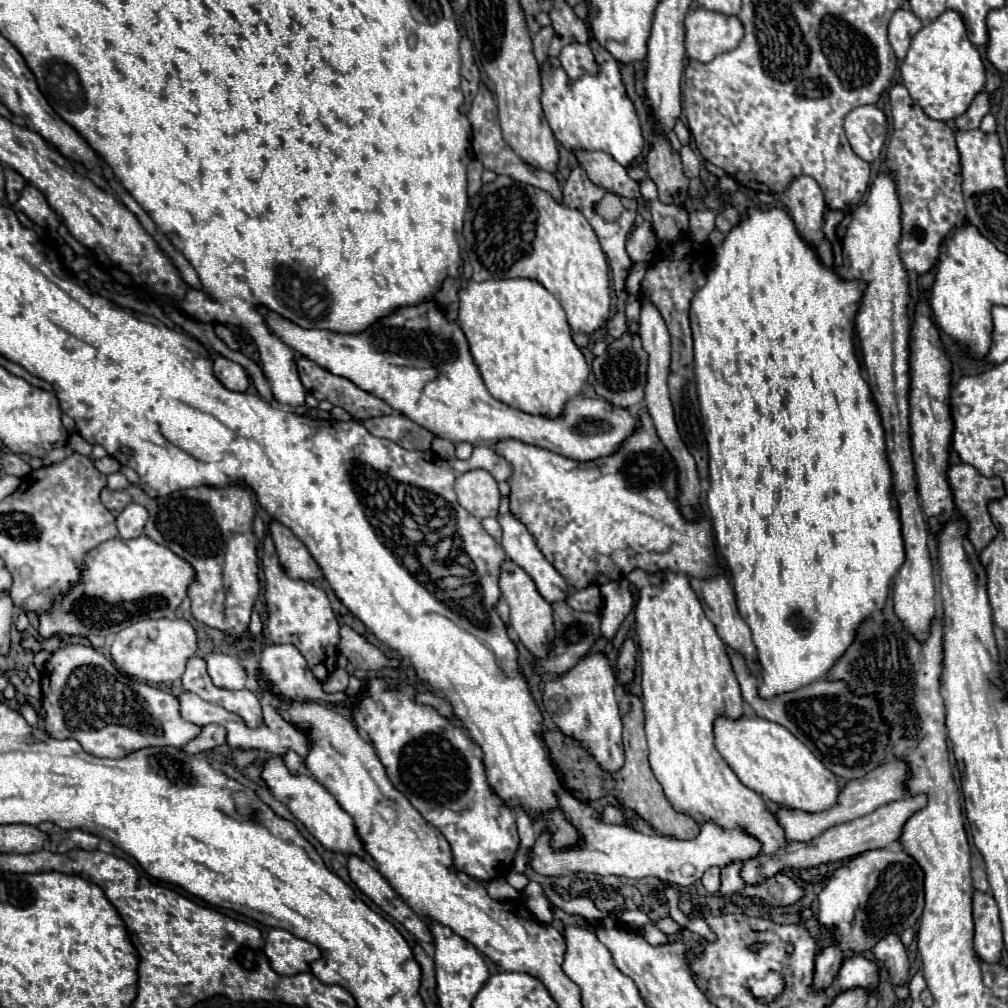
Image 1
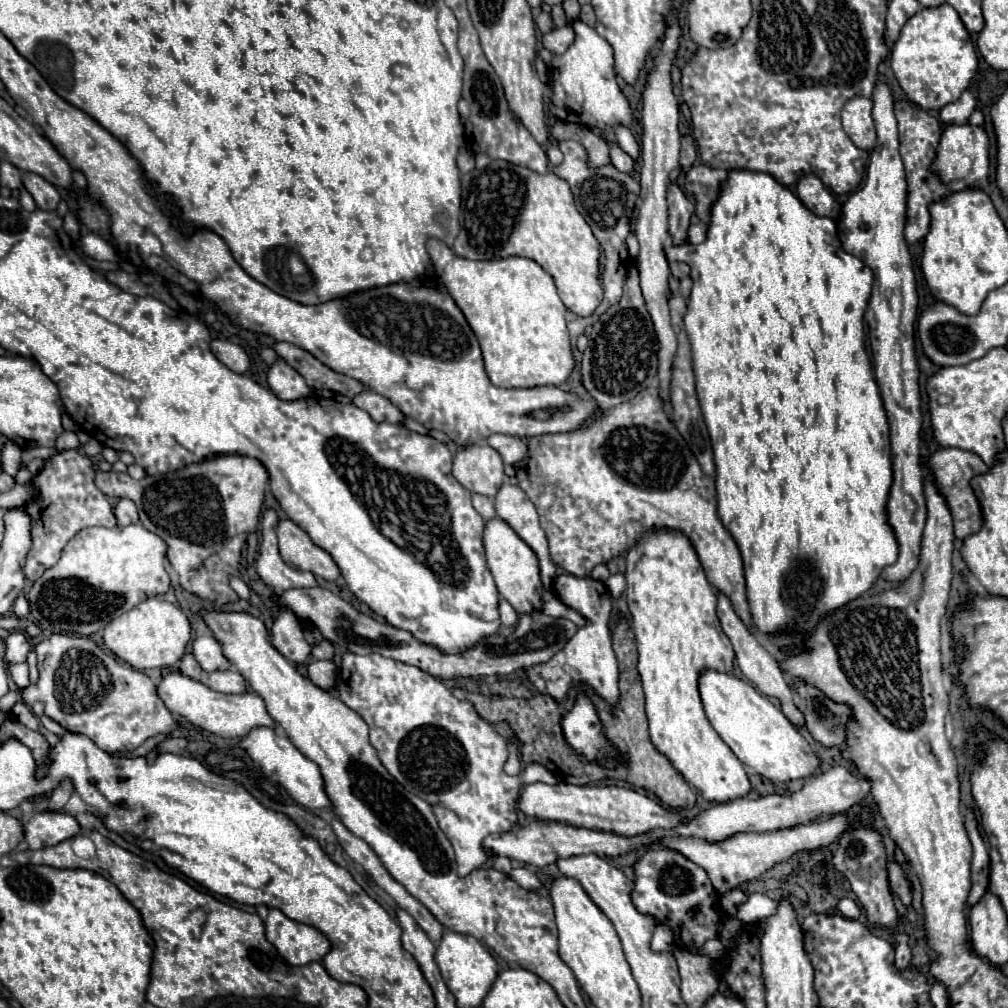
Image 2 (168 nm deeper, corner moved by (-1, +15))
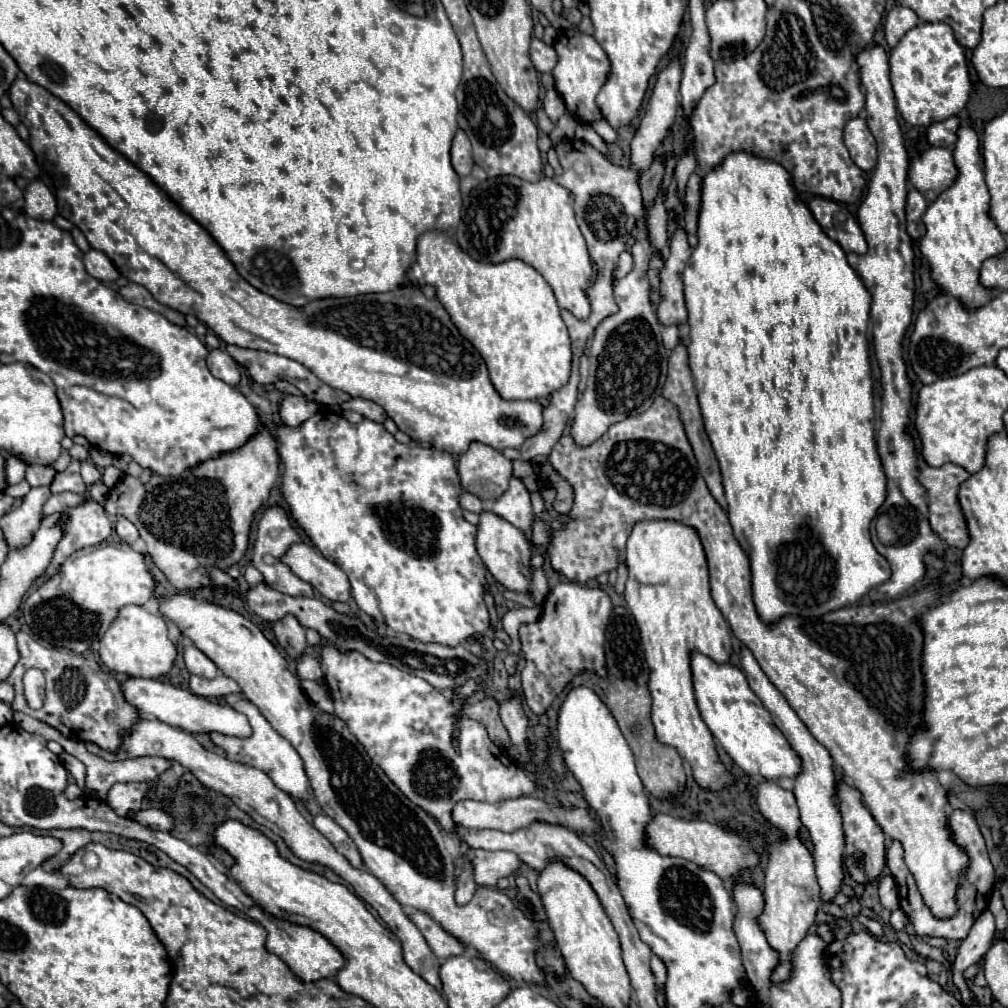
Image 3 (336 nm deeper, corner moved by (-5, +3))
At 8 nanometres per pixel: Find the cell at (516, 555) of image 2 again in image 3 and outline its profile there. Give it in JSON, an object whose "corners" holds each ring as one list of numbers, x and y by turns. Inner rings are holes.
{"corners":[[481,512,479,514,479,524,477,524,477,552,491,572,491,576,501,582,507,590,515,592,527,592,531,584,531,570,529,570,529,560,531,560,531,546,525,538,525,534,515,528,511,522,505,518,493,514,493,512]]}

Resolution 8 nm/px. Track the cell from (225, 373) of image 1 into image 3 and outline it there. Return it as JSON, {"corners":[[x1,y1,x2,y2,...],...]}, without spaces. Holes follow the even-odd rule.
{"corners":[[211,350,207,356,207,368,211,370,211,374,231,386,239,384,241,372,239,372,239,364,225,352,225,350]]}

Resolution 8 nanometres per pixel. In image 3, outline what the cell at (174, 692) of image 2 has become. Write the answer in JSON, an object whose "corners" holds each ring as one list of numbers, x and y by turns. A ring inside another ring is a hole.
{"corners":[[129,676,125,682,121,682,121,692,123,692,123,698,131,706,135,706,139,716,143,716,143,718,161,720,165,724,171,724,171,726,187,730,187,732,221,732,221,734,239,736,239,738,251,736,251,726,249,726,245,714,233,710,227,704,207,702,205,698,201,698,193,692,187,692,183,688,177,688,171,682]]}

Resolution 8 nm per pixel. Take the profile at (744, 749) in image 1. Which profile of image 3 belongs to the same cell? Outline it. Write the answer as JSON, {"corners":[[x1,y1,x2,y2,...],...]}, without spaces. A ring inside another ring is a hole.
{"corners":[[691,652,691,672,693,688,701,718,715,736,715,740,725,748,725,752,735,760,735,764,747,774,763,776,775,780,781,776,795,778,801,772,799,756,791,750,789,742,781,730,773,724,771,714,749,688,745,674,733,664,717,664,701,652]]}

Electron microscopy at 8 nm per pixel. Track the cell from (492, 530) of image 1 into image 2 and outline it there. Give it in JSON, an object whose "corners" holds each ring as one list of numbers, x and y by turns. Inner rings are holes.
{"corners":[[473,494,473,508,483,516,483,520,493,520,493,518,497,516,493,500,491,500,491,498,487,498,487,496]]}

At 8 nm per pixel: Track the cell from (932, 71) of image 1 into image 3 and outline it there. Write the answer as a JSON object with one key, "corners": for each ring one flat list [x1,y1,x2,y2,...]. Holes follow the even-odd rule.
{"corners":[[923,22,911,28,891,50,889,70,897,110,911,126,929,126,955,116,969,100,971,82,965,52,957,44,949,24]]}

